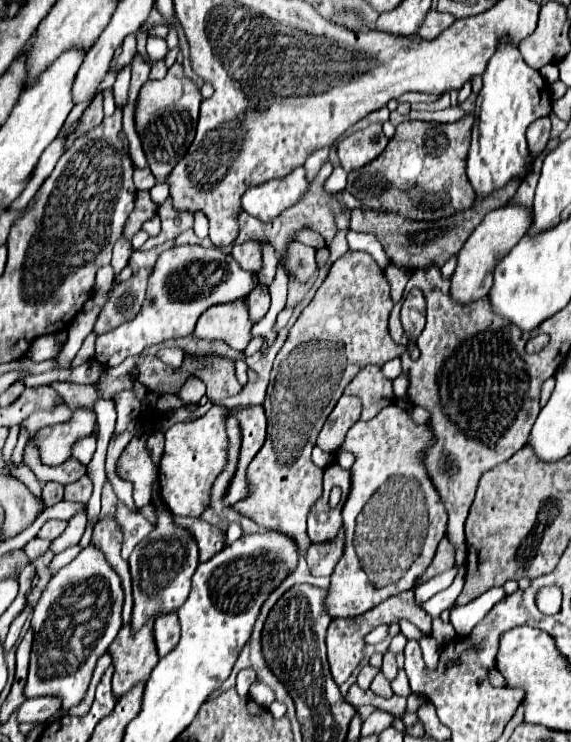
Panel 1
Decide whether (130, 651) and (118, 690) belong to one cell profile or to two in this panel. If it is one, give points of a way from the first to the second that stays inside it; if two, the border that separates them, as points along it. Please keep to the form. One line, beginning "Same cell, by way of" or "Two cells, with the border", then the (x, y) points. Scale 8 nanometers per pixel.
Same cell, by way of (133, 677), (120, 690)

